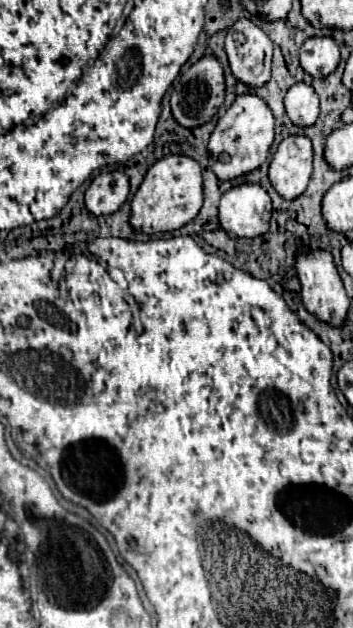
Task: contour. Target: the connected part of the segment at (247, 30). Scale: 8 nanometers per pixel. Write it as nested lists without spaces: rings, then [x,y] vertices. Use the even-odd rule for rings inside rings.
[[[239,19],[225,37],[231,73],[247,87],[261,87],[271,77],[271,39],[249,19]]]

